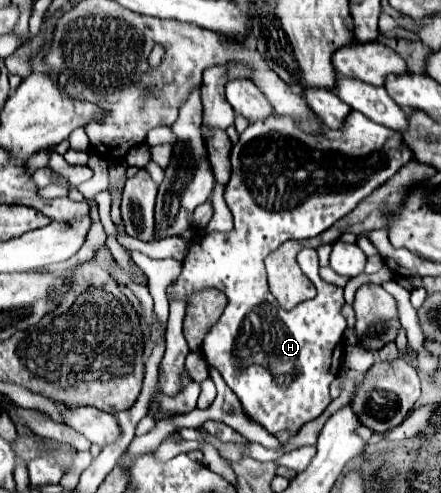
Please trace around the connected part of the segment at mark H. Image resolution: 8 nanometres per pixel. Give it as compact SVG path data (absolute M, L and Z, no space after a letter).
M351 111L339 131L327 129L323 125L321 135L309 135L301 131L289 117L273 117L277 115L251 123L241 133L237 145L233 145L233 175L225 189L225 201L233 213L235 229L231 233L209 233L205 237L195 237L189 255L183 261L183 271L177 277L177 283L167 287L167 299L179 299L189 305L189 295L195 291L213 287L225 293L227 307L217 323L205 333L202 354L239 397L245 413L253 421L261 423L269 433L277 435L279 431L301 429L307 421L319 417L333 401L329 395L329 385L341 367L341 337L347 323L341 315L341 305L345 303L344 290L325 283L319 277L315 249L303 248L297 261L305 275L313 281L317 295L305 303L299 303L299 307L293 307L291 311L281 309L281 305L269 293L263 259L289 239L315 237L331 227L335 223L335 215L339 221L349 211L353 211L361 199L393 177L413 157L413 153L405 145L401 133L369 121L359 111Z

